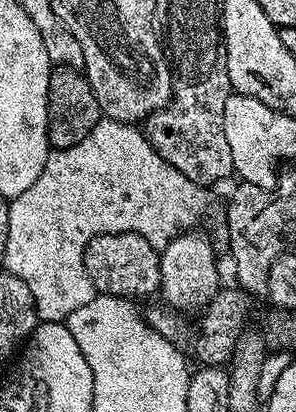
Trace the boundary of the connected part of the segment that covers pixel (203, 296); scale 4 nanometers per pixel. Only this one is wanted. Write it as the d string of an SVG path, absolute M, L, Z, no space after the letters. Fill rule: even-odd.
M181 231L160 254L160 280L159 296L163 304L177 310L188 309L203 310L212 304L212 296L220 292L220 269L216 266L216 249L212 241L200 231Z

